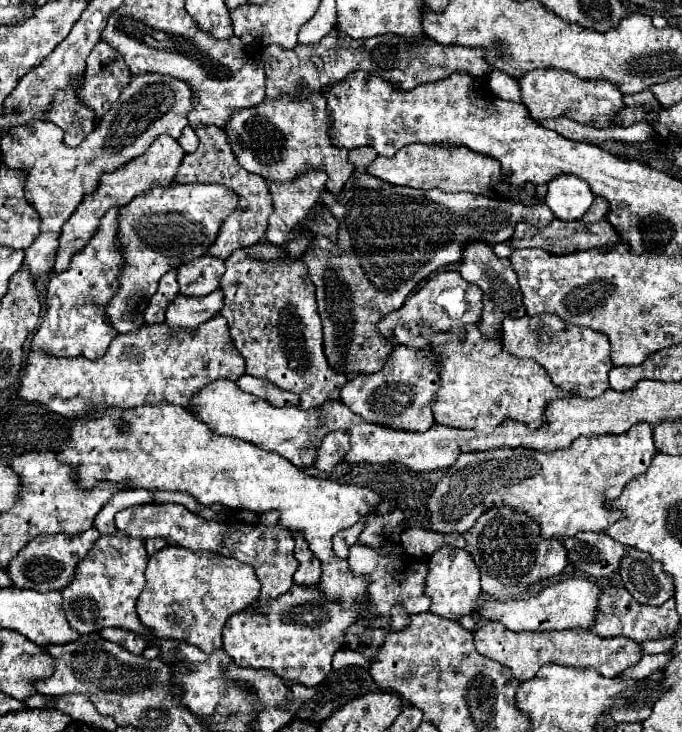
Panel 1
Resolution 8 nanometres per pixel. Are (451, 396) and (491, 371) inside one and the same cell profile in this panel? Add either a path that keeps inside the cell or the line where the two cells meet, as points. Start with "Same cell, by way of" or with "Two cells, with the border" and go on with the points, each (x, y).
Same cell, by way of (461, 382)

